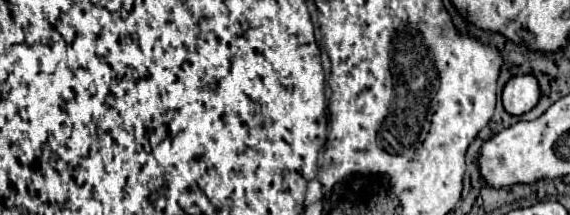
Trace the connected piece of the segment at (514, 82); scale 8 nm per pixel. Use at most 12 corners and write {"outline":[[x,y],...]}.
{"outline":[[513,76],[503,88],[503,108],[511,116],[539,102],[535,76]]}

